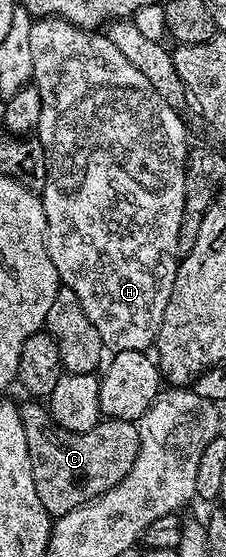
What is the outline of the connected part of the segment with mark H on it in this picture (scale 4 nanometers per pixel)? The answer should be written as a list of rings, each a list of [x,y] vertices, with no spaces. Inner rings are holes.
[[[41,17],[31,22],[29,31],[29,48],[33,54],[33,71],[31,79],[35,90],[41,95],[41,119],[37,130],[37,140],[45,151],[47,160],[47,178],[41,191],[43,210],[47,220],[47,250],[49,259],[53,259],[53,267],[57,267],[60,282],[67,285],[81,299],[81,307],[85,307],[85,315],[89,315],[89,323],[97,327],[97,335],[101,335],[104,346],[108,350],[121,351],[150,350],[155,344],[155,337],[161,327],[161,319],[165,315],[165,303],[169,303],[169,295],[173,295],[173,283],[179,270],[181,256],[178,253],[178,231],[183,224],[183,208],[185,207],[185,171],[189,150],[187,129],[179,118],[180,110],[169,104],[121,55],[121,51],[113,43],[109,43],[106,35],[99,31],[82,29],[80,25],[61,19],[60,17]]]

